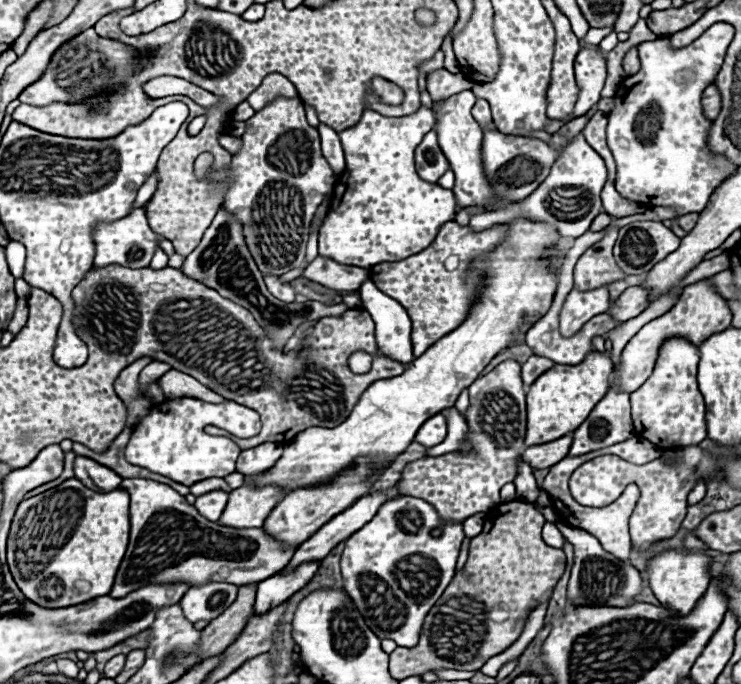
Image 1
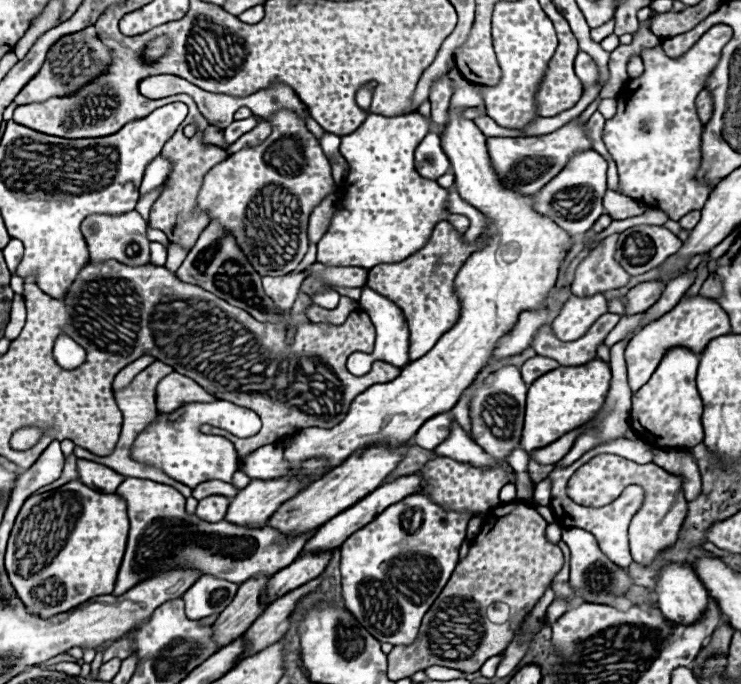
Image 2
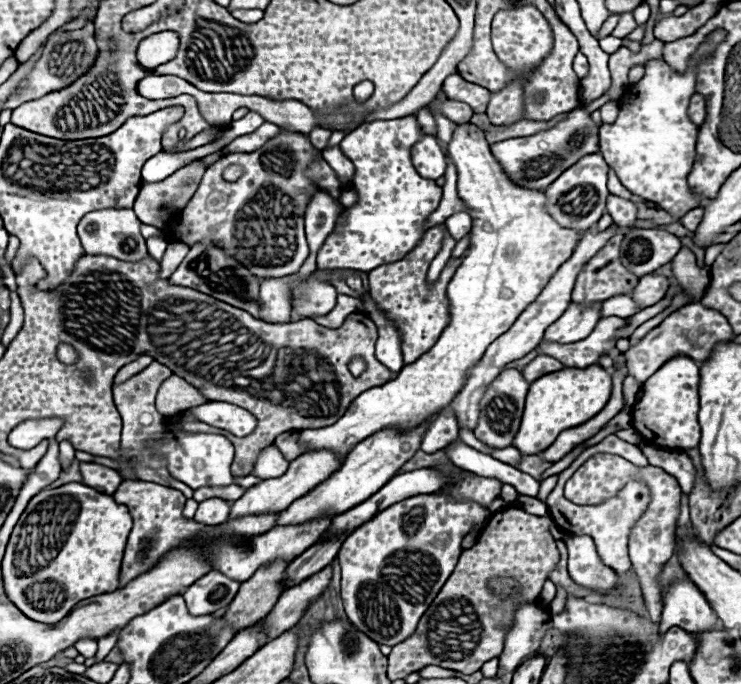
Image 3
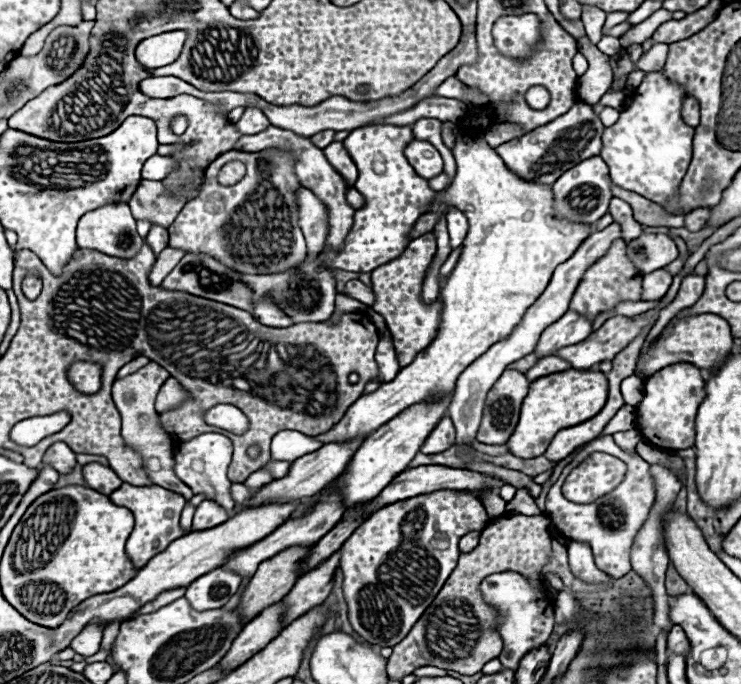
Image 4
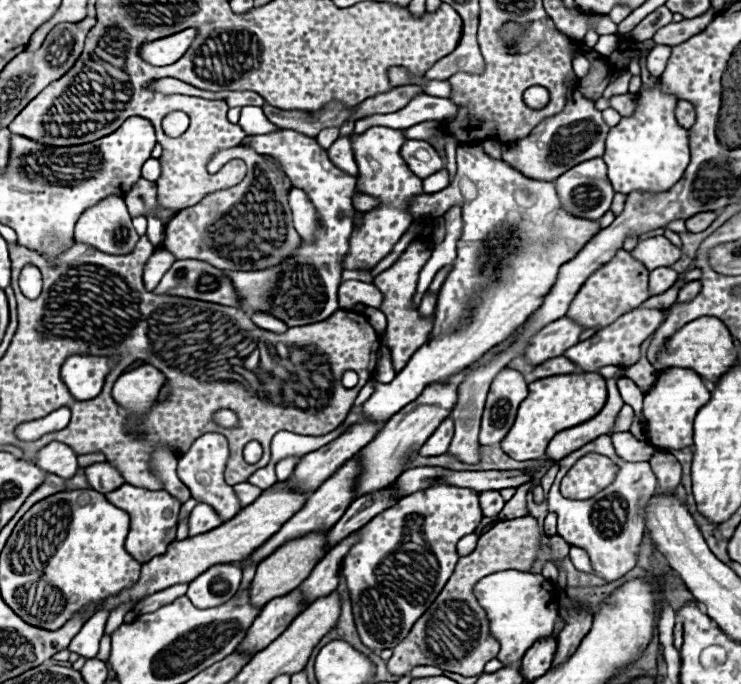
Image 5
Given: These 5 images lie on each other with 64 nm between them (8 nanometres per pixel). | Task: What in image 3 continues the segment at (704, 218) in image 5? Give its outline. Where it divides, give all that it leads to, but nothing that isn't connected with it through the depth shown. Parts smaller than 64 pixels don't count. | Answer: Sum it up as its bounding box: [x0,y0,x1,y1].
[680,208,704,232]

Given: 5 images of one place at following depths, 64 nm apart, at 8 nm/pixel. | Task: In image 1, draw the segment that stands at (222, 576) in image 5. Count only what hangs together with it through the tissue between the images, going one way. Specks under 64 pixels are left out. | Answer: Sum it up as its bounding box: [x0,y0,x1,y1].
[180,582,238,622]

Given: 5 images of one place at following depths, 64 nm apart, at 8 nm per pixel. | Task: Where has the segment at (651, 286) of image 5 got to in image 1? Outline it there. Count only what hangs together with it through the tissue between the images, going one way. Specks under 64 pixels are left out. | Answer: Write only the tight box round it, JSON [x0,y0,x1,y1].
[608,286,648,322]

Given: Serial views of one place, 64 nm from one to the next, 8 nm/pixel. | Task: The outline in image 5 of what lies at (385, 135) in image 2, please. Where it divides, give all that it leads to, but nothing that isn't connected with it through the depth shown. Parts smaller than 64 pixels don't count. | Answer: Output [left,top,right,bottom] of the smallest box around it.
[342,126,424,270]

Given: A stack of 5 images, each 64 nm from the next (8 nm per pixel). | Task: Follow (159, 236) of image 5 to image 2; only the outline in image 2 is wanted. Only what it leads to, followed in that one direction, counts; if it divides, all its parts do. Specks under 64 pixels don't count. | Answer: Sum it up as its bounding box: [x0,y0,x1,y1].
[150,242,166,266]

